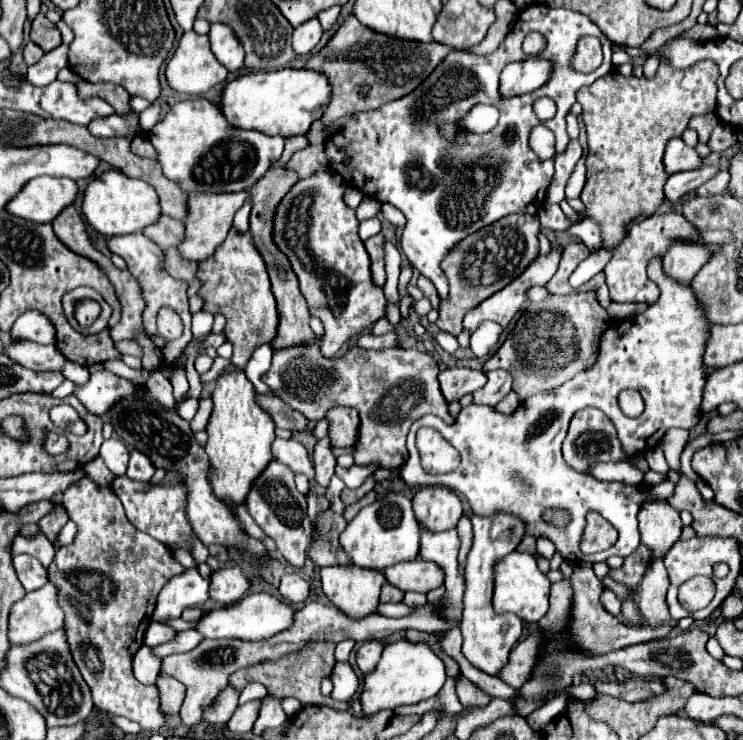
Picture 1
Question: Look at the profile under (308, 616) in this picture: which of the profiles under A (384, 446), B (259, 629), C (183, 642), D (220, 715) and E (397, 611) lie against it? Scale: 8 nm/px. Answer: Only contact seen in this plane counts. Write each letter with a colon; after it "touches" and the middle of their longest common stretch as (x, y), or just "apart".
A: apart
B: touches (254, 640)
C: touches (182, 652)
D: touches (212, 703)
E: touches (397, 617)

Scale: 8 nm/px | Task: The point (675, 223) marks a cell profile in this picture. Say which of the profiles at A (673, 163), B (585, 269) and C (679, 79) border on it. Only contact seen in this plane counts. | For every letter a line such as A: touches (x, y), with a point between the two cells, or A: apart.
A: apart
B: touches (608, 261)
C: touches (637, 221)

